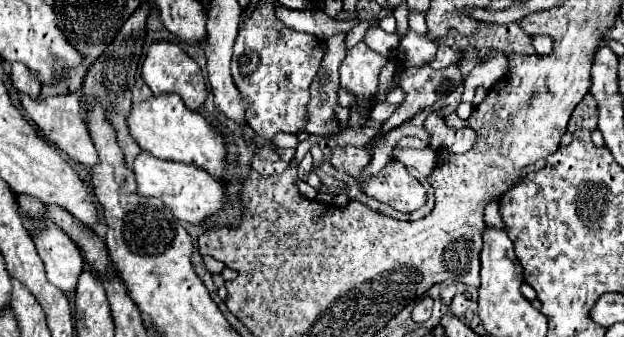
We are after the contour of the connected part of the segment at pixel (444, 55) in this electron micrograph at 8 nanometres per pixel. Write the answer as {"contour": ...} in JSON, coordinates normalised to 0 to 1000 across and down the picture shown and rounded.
{"contour":[[[705,134],[696,181],[689,187],[689,199],[692,199],[692,205],[712,205],[712,199],[731,187],[734,175],[737,175],[737,151],[728,151],[728,145],[715,139],[715,134]]]}

